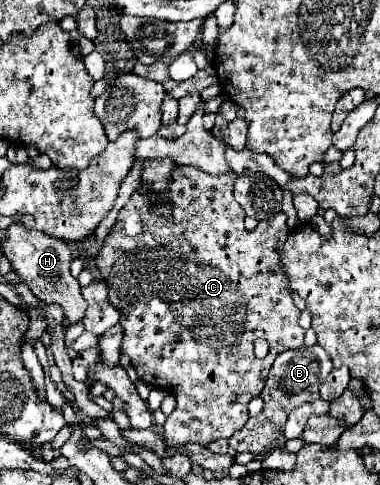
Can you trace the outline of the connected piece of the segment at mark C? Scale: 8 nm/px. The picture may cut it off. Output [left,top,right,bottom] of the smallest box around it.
[96,166,304,446]

